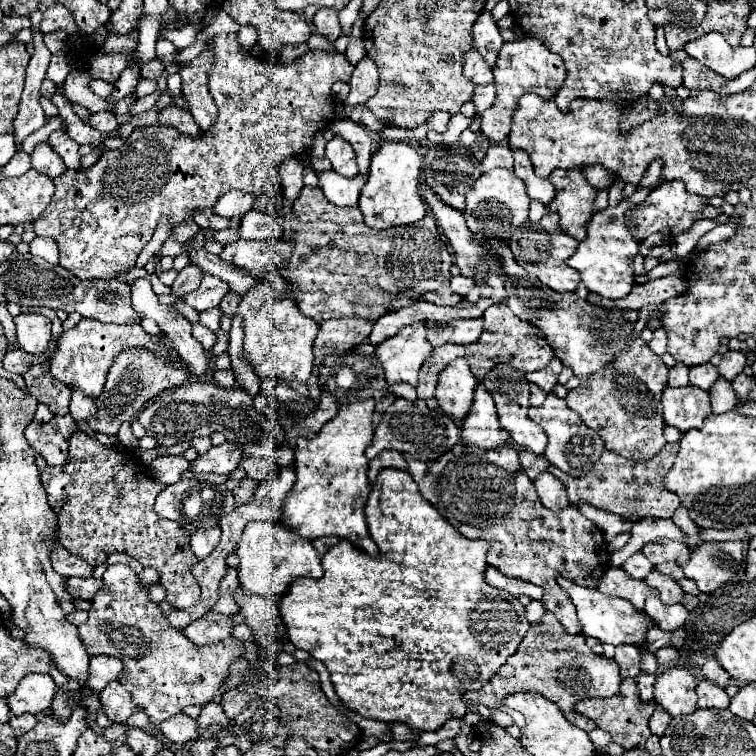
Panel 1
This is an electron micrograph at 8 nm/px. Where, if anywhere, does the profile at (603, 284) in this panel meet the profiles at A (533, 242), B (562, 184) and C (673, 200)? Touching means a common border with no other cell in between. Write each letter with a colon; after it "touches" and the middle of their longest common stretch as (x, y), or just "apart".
A: touches (570, 266)
B: touches (587, 225)
C: touches (642, 202)

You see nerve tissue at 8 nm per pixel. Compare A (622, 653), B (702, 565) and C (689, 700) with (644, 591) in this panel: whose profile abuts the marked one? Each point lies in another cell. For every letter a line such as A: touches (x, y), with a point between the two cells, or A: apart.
A: apart
B: apart
C: apart

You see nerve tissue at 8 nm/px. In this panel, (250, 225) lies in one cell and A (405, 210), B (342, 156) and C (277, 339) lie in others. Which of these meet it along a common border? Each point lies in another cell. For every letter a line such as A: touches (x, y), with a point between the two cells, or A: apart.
A: apart
B: apart
C: apart

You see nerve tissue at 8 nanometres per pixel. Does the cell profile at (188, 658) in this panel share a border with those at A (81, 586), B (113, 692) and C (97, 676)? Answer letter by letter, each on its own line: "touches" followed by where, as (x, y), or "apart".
A: touches (98, 590)
B: touches (129, 693)
C: touches (116, 657)

